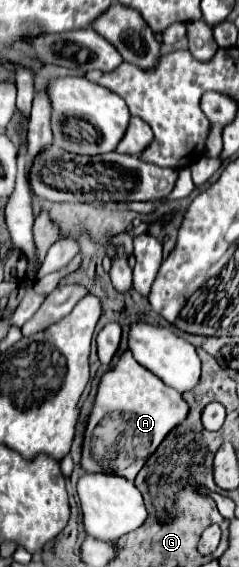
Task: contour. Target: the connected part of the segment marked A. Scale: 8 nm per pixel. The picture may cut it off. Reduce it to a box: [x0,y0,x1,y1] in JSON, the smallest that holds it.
[83,351,189,481]

